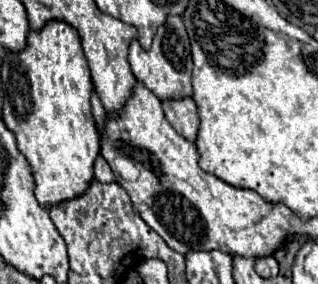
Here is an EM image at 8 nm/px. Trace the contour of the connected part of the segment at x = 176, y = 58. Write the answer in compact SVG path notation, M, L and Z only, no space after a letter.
M166 16L166 22L162 26L158 26L158 32L154 36L150 50L142 50L138 40L132 40L128 60L130 60L134 76L140 82L144 82L144 86L148 90L152 90L160 100L192 96L190 42L188 42L188 34L186 34L186 28L184 28L184 22L180 16Z

